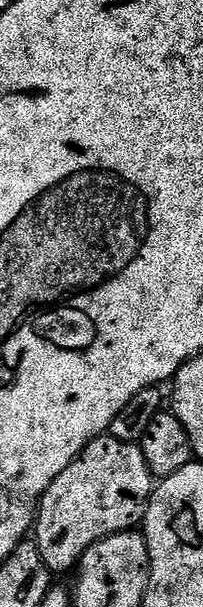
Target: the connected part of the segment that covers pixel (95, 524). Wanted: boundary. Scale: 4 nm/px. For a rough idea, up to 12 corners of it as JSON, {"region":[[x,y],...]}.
{"region":[[91,440],[38,501],[49,572],[143,525],[139,444]]}

